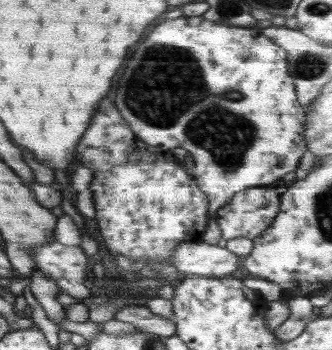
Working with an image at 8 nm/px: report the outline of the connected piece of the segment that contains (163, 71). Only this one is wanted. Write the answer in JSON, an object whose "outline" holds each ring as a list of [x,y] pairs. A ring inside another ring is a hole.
{"outline":[[[201,16],[192,18],[176,18],[176,20],[166,20],[158,24],[148,38],[138,46],[134,56],[130,58],[122,78],[120,78],[120,90],[116,90],[116,108],[122,114],[122,118],[128,122],[132,128],[132,133],[145,144],[158,147],[166,152],[173,148],[181,147],[190,152],[194,158],[194,181],[198,188],[206,194],[208,198],[208,212],[210,218],[215,212],[230,202],[230,198],[237,192],[250,187],[264,187],[276,180],[290,178],[288,174],[297,170],[300,165],[300,158],[306,154],[308,145],[305,140],[305,125],[307,122],[307,109],[304,109],[296,96],[294,79],[288,72],[288,54],[286,49],[278,46],[273,40],[266,38],[260,28],[246,28],[242,26],[226,26],[226,24],[214,24],[210,20],[204,20]]]}

